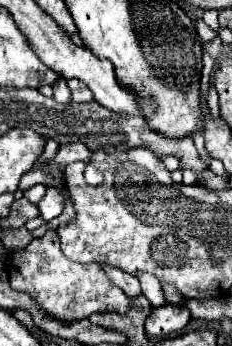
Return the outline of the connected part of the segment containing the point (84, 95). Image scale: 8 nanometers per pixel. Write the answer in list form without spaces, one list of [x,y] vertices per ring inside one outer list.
[[[69,79],[67,85],[69,85],[69,89],[71,89],[71,101],[73,101],[73,103],[89,103],[89,101],[91,101],[91,91],[89,91],[81,81]]]

